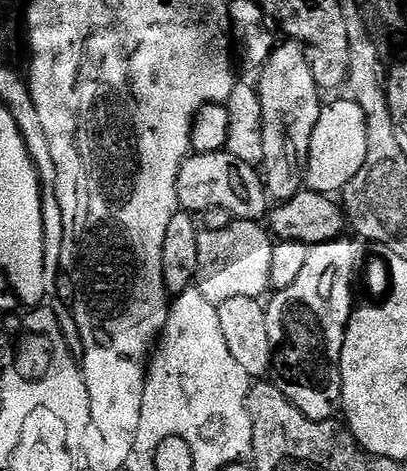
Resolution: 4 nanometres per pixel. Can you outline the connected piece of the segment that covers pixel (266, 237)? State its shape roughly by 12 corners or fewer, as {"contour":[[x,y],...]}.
{"contour":[[259,221],[201,229],[194,282],[209,304],[270,290]]}

